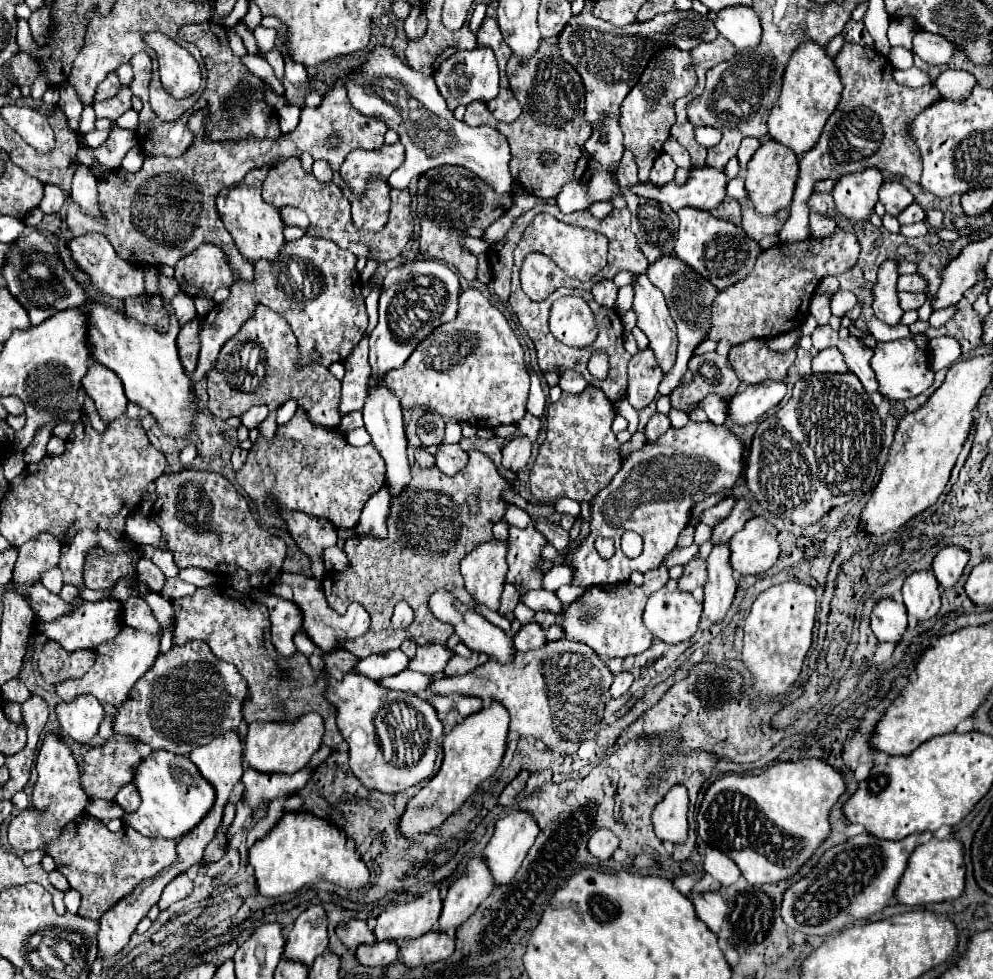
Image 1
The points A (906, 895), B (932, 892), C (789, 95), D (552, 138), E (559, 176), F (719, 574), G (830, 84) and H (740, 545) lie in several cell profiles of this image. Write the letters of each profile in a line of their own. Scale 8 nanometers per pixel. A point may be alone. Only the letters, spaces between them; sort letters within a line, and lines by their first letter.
A B
C G
D E
F
H

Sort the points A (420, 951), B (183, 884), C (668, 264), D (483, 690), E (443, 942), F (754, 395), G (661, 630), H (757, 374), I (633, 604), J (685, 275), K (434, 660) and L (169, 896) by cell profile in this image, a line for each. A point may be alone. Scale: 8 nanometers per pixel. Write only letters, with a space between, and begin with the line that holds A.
A E
B L
C J
D
F
G
H
I
K

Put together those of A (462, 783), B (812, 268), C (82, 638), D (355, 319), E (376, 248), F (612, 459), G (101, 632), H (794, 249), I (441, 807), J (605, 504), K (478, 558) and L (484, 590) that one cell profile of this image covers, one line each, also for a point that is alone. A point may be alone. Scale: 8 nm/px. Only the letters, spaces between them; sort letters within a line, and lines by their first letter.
A I
B H
C G
D
E
F
J
K L

